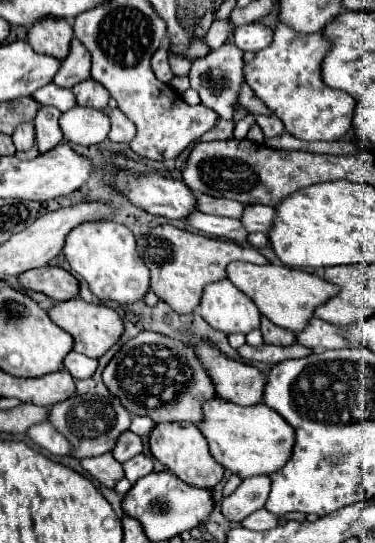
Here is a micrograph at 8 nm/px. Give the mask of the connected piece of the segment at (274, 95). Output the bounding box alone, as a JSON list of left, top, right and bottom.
[245,22,355,140]

